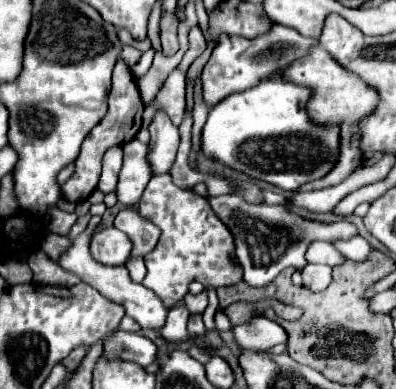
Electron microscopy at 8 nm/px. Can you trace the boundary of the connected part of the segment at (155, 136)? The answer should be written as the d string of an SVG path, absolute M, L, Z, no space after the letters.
M157 112L153 124L149 126L149 152L147 152L147 162L151 166L151 172L157 174L167 174L175 162L175 154L179 148L179 128L171 124L171 120L163 114Z

